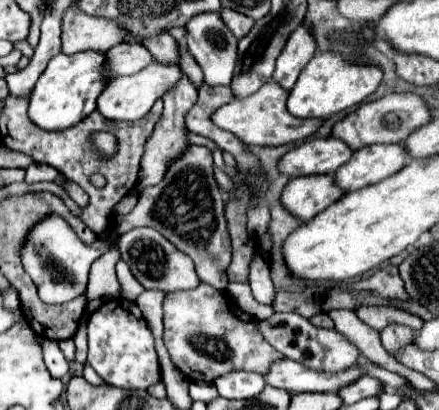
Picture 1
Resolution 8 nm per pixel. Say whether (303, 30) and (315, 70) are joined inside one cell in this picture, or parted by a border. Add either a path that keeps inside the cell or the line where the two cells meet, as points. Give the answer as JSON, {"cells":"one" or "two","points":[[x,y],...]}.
{"cells":"two","points":[[290,91],[297,83],[303,68],[320,50]]}

